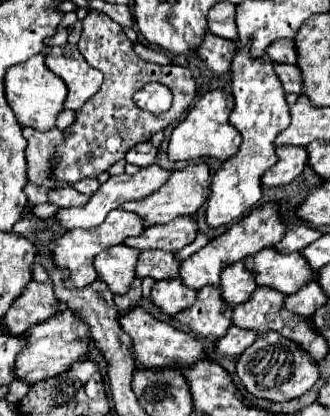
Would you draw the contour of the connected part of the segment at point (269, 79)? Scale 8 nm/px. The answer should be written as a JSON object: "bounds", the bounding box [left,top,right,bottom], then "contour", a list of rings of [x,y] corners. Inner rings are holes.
{"bounds":[207,42,291,226],"contour":[[[251,42],[239,46],[231,72],[233,72],[233,96],[235,108],[231,112],[231,124],[241,132],[243,142],[235,156],[231,156],[213,176],[211,194],[207,202],[207,224],[221,226],[237,220],[245,210],[253,208],[261,198],[261,178],[279,160],[275,154],[275,138],[291,122],[289,106],[285,102],[283,82],[275,74],[269,58],[255,58],[249,52]]]}

